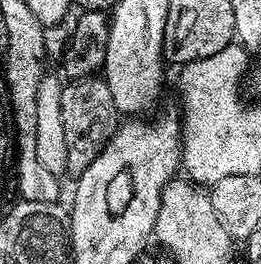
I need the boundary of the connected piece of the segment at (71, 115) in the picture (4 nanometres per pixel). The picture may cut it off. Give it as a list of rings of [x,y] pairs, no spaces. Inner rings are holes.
[[[86,77],[66,82],[61,89],[61,108],[63,109],[63,133],[67,137],[67,165],[69,171],[80,173],[99,157],[113,132],[119,126],[119,112],[107,89],[104,78]]]

